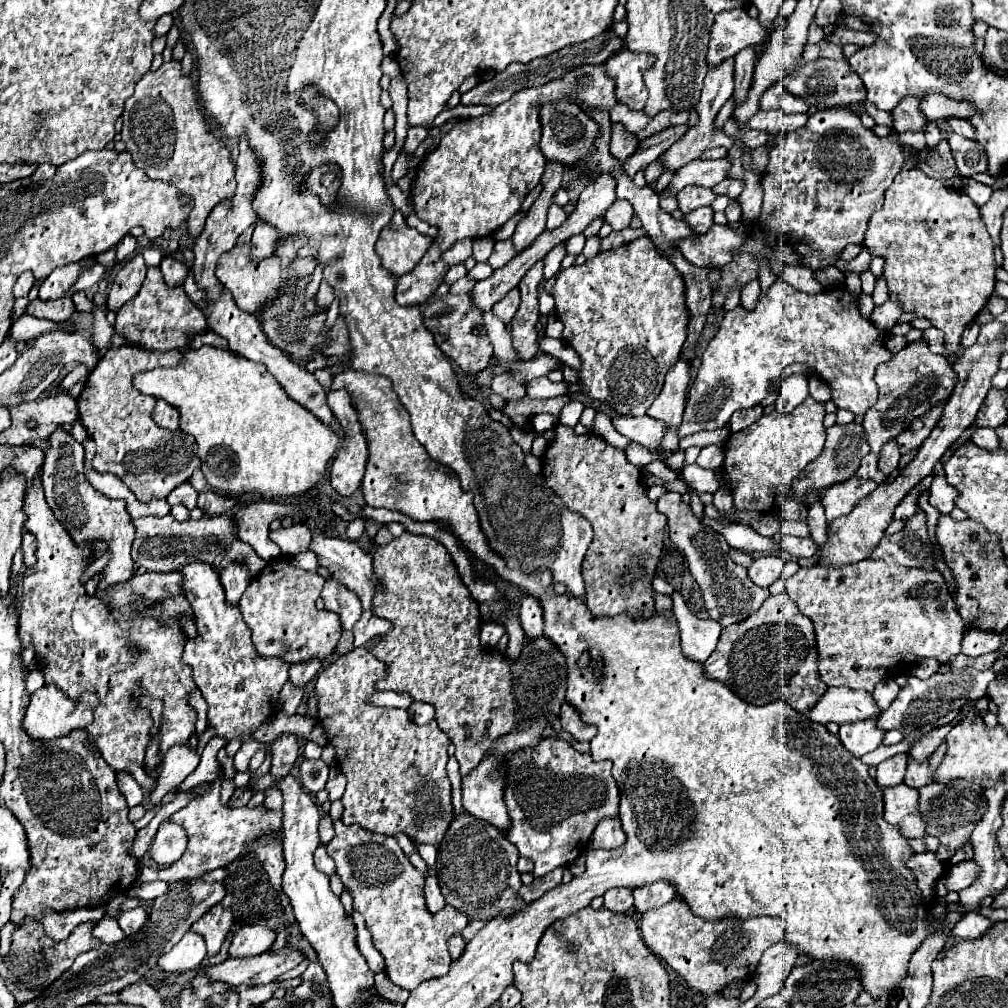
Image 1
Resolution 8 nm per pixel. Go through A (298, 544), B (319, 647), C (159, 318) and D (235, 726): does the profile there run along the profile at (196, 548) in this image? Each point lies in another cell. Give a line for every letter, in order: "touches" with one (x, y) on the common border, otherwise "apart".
A: apart
B: touches (261, 570)
C: apart
D: touches (202, 562)

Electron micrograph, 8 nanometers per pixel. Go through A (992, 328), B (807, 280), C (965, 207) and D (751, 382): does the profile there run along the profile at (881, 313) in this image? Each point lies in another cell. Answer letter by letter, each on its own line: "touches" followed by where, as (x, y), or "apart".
A: apart
B: apart
C: touches (898, 303)
D: touches (877, 327)

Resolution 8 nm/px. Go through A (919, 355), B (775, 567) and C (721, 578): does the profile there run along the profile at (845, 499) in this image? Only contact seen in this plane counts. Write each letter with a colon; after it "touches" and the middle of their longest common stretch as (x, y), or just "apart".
A: touches (867, 479)
B: apart
C: apart

